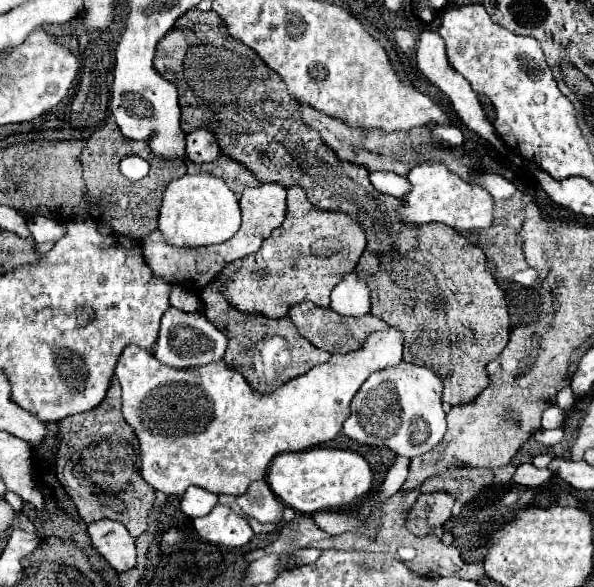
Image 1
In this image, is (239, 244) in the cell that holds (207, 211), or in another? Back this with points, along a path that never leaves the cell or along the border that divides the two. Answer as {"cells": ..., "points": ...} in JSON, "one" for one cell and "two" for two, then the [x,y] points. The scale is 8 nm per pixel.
{"cells":"two","points":[[157,230],[162,233],[168,245],[178,249],[219,245],[231,239],[240,230],[241,209],[239,198]]}

